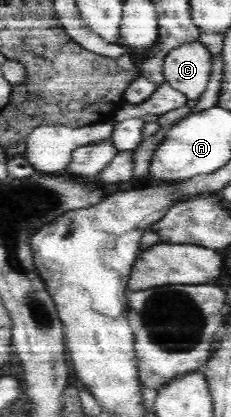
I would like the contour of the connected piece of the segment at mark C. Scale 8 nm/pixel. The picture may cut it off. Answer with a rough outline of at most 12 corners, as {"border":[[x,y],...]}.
{"border":[[199,41],[162,63],[169,85],[189,99],[208,86],[212,54]]}

